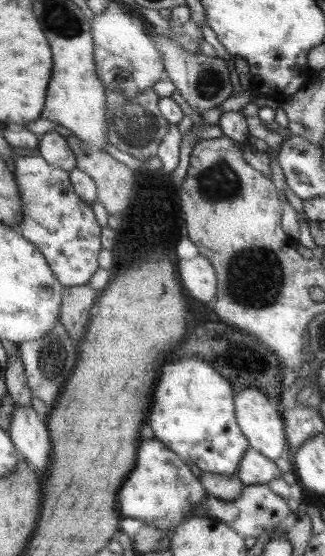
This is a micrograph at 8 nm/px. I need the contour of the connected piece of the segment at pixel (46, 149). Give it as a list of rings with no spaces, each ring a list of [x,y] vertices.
[[[45,132],[39,136],[38,155],[49,165],[69,172],[76,167],[74,153],[68,148],[63,136],[57,132]]]

